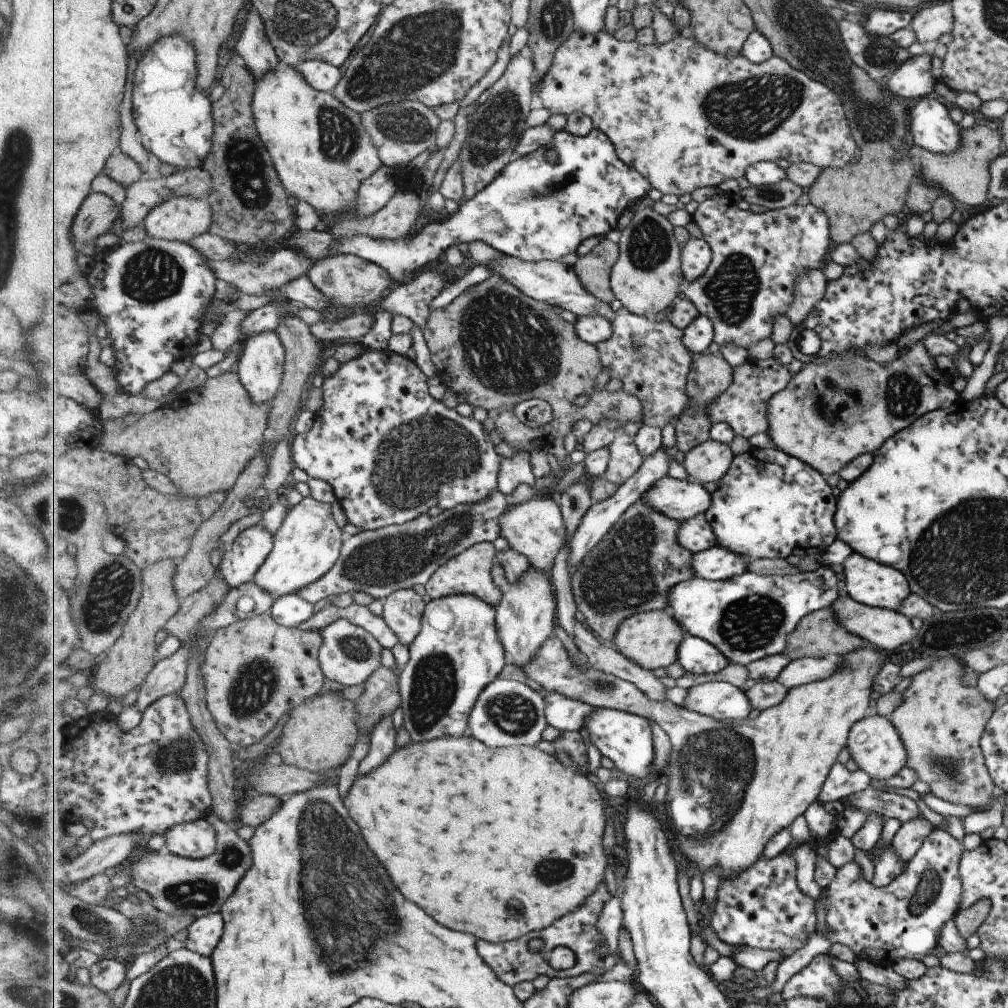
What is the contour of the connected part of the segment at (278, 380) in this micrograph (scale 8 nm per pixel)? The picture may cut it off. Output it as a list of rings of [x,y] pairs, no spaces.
[[[267,330],[249,336],[242,341],[242,352],[238,362],[238,372],[243,386],[251,394],[255,404],[273,402],[281,390],[286,365],[286,347],[275,330]]]

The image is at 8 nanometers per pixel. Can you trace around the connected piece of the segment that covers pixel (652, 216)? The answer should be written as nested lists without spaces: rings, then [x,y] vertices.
[[[652,207],[639,208],[631,223],[621,232],[618,242],[620,257],[612,270],[610,279],[616,298],[622,303],[623,309],[627,309],[633,314],[654,317],[659,312],[667,310],[681,294],[681,285],[687,280],[682,269],[682,247],[675,238],[673,227],[673,223],[668,217],[658,214]]]

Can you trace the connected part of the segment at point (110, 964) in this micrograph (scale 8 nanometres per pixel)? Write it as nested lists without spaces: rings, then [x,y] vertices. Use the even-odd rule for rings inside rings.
[[[101,958],[89,970],[91,984],[103,992],[113,993],[117,990],[125,978],[127,978],[127,966],[121,958]]]

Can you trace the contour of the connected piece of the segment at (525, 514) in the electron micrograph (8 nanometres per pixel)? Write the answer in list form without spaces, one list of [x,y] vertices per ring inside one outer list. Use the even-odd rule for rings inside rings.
[[[537,496],[516,504],[499,518],[499,528],[501,528],[501,537],[508,542],[509,547],[527,556],[530,563],[541,572],[551,572],[555,558],[565,548],[569,536],[563,522],[560,504],[548,496]]]

